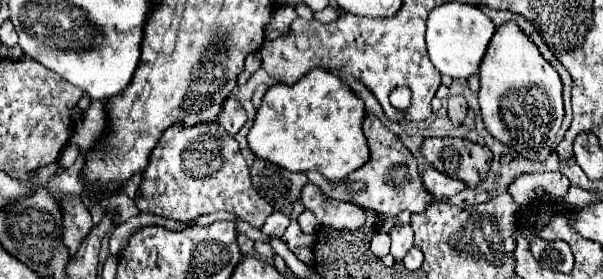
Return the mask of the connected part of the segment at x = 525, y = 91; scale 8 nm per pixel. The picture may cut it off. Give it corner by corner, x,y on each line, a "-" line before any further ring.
513,24
497,28
479,68
479,104
487,132
529,162
545,162
553,152
555,134
563,120
563,84
535,44

